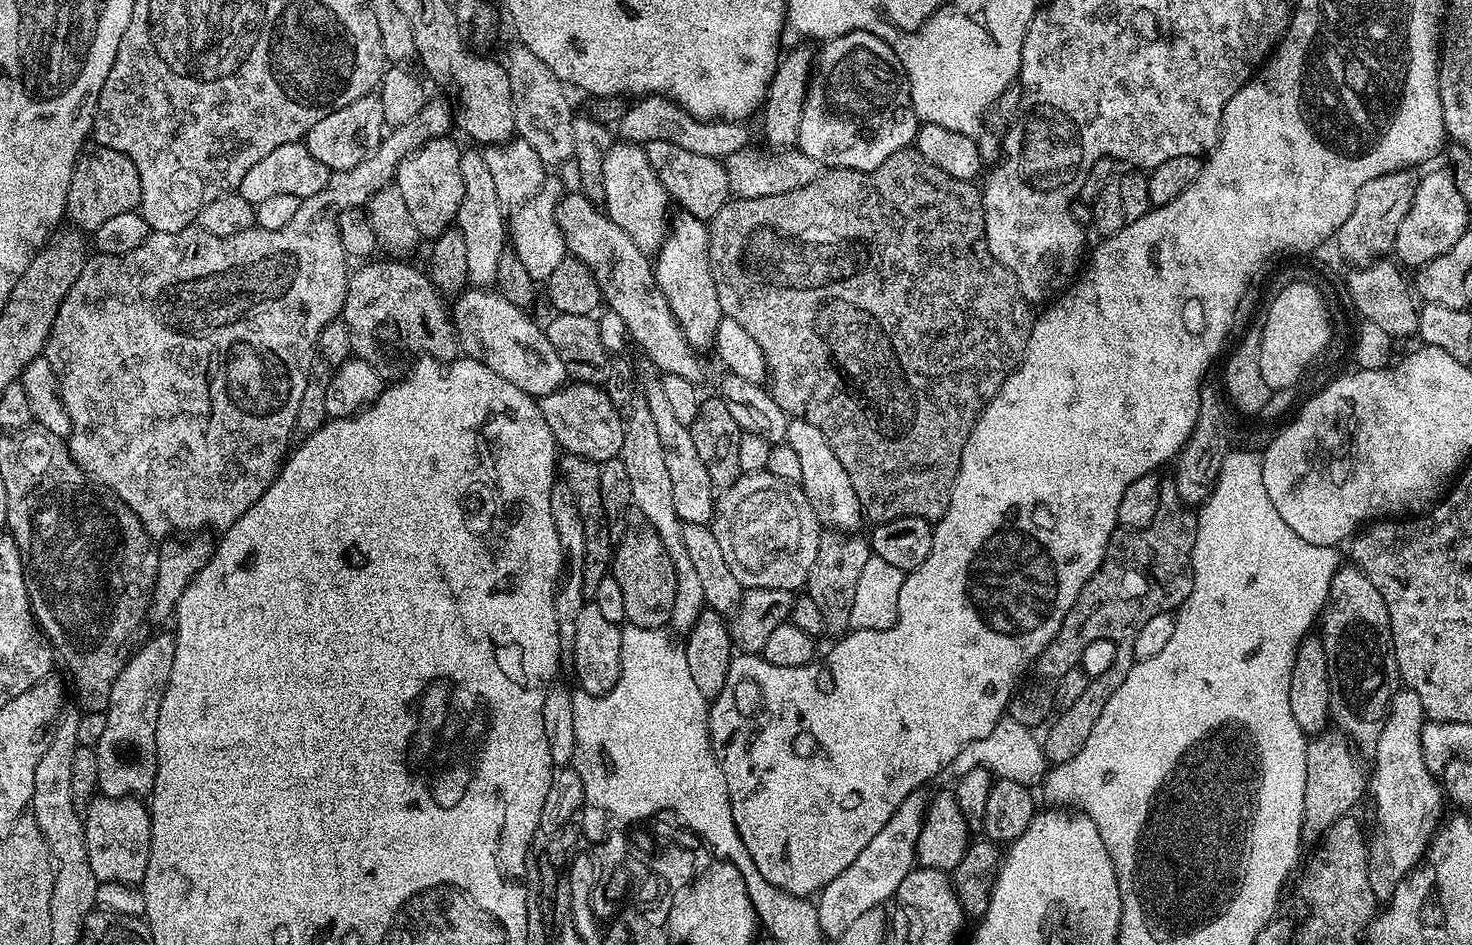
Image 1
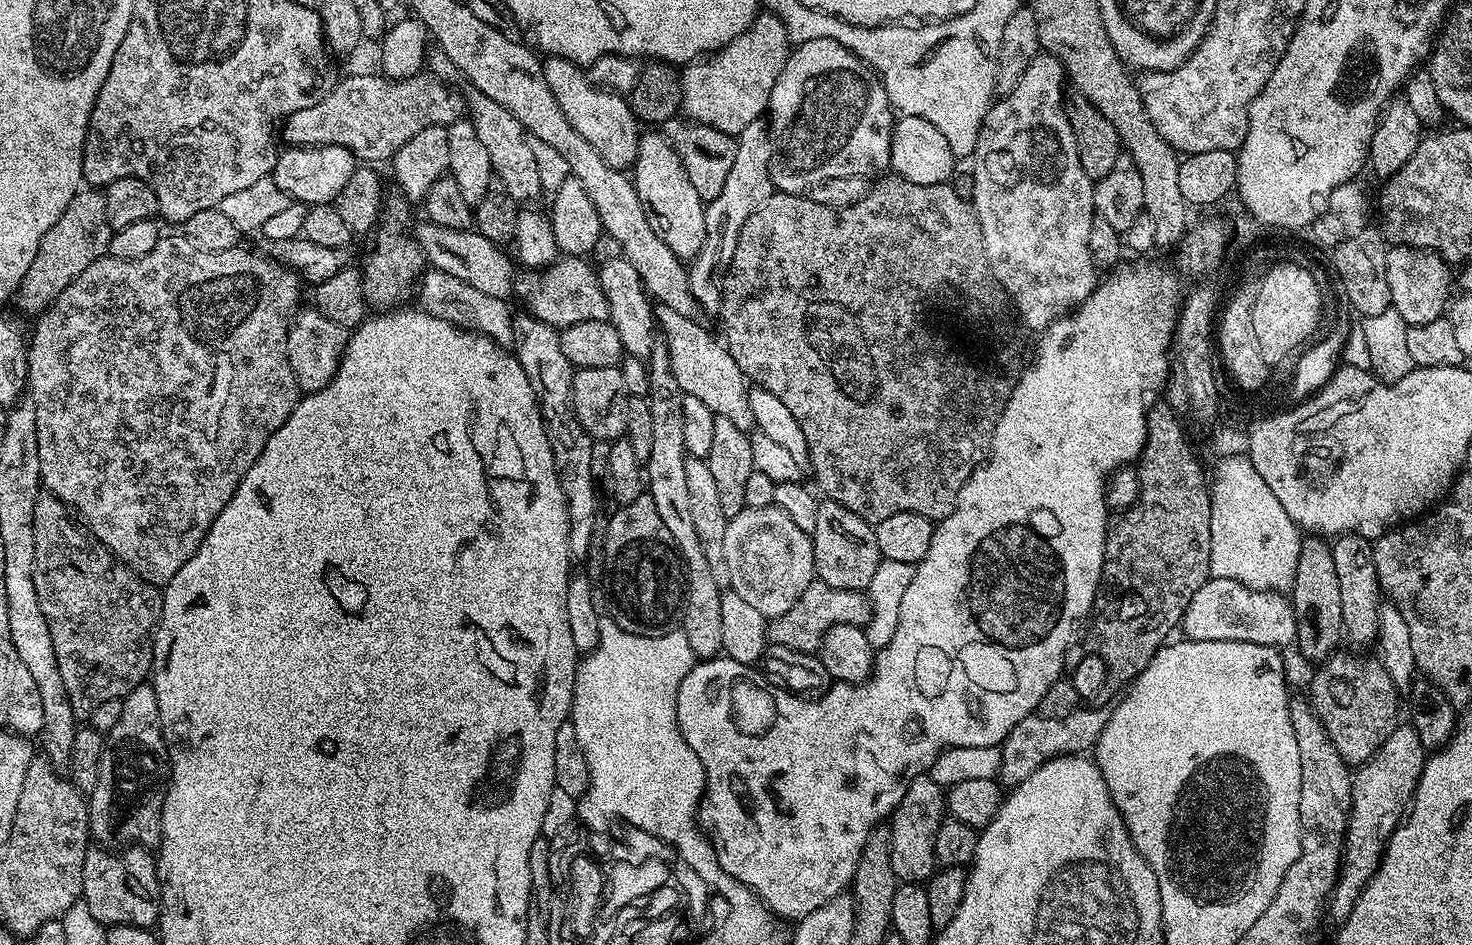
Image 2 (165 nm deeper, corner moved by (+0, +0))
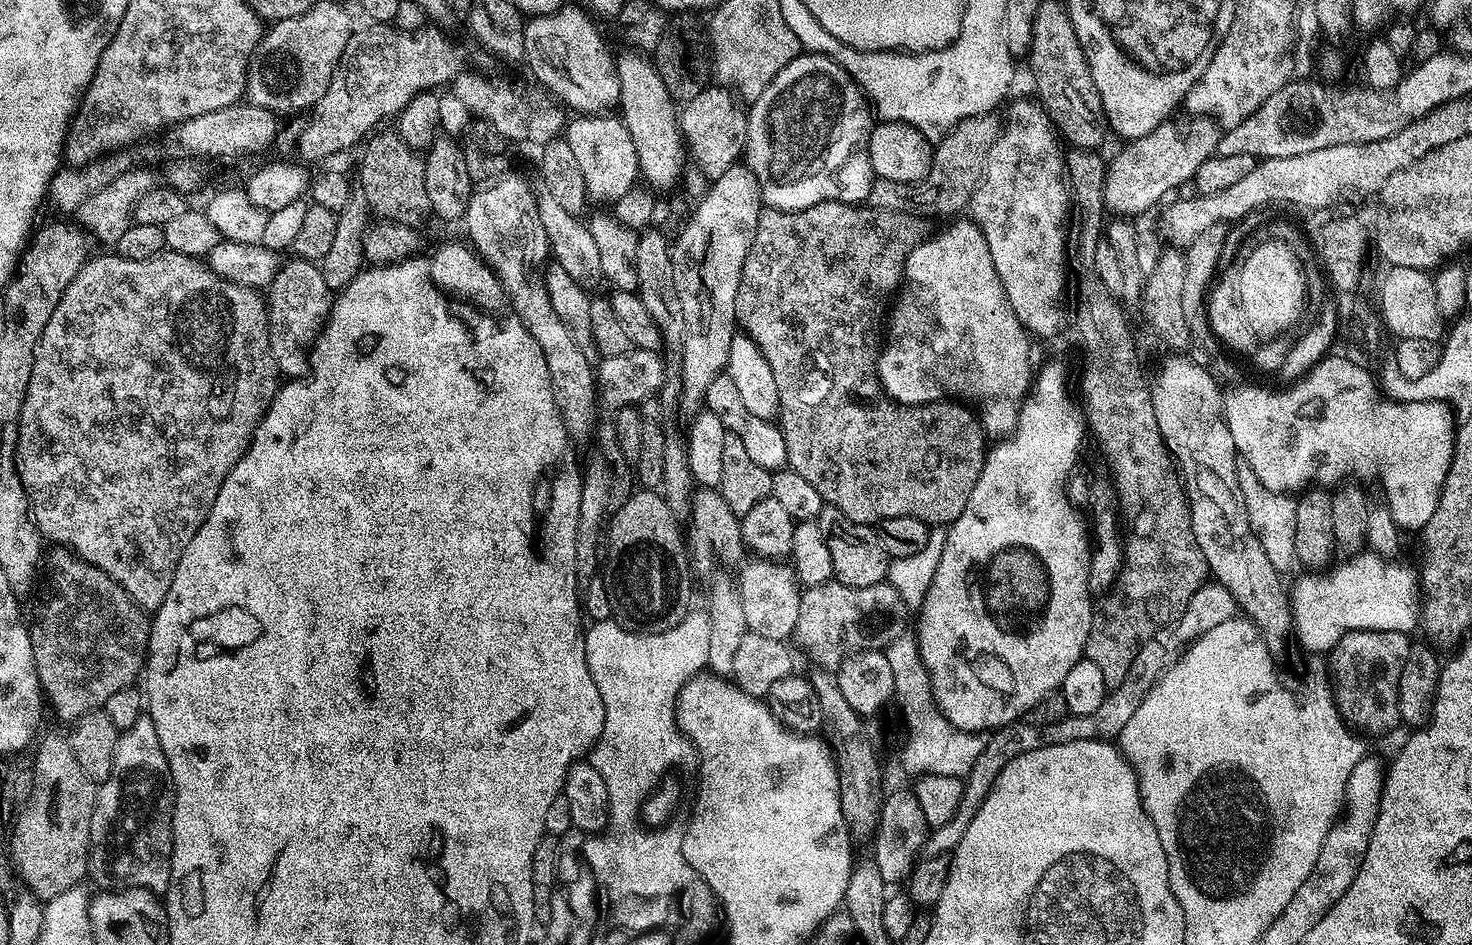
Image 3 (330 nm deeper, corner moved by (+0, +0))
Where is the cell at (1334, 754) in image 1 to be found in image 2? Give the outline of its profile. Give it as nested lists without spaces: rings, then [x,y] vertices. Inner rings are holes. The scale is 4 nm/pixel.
[[[1337,651],[1317,667],[1320,669],[1312,676],[1310,703],[1318,714],[1330,742],[1334,744],[1334,750],[1338,750],[1345,764],[1359,766],[1365,764],[1380,749],[1382,742],[1386,742],[1386,738],[1390,738],[1390,734],[1394,734],[1394,730],[1401,723],[1400,700],[1396,697],[1398,685],[1392,681],[1390,674],[1384,669],[1383,659],[1355,656],[1352,652],[1344,651]]]

